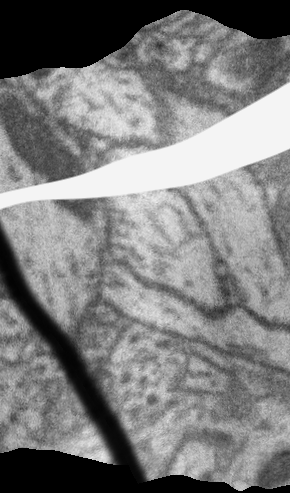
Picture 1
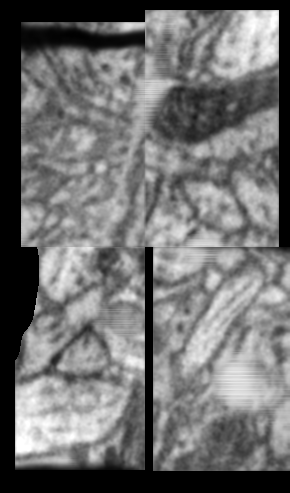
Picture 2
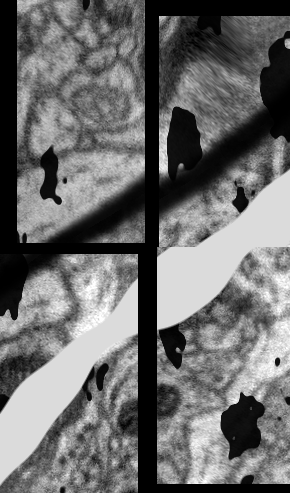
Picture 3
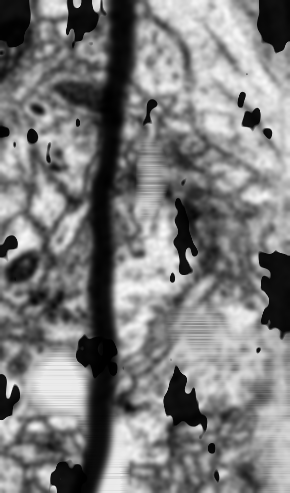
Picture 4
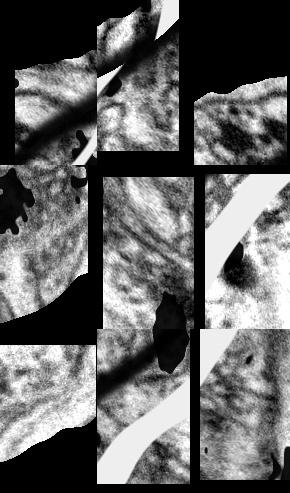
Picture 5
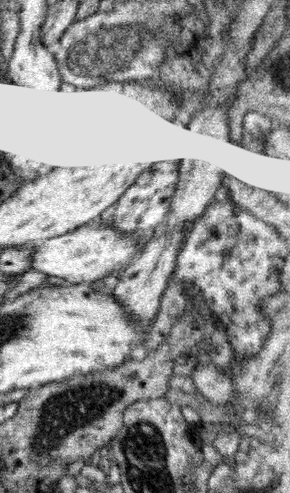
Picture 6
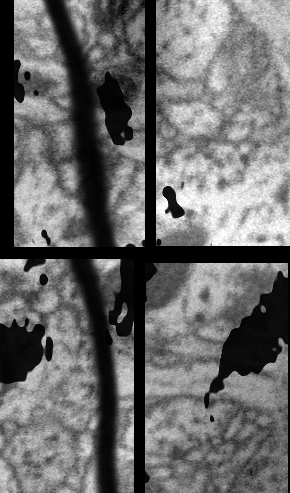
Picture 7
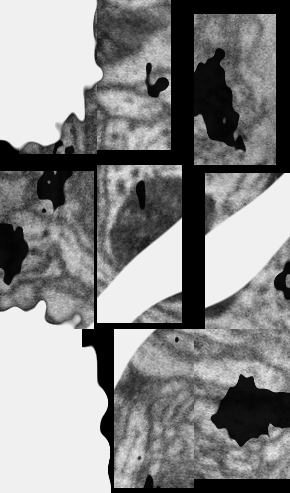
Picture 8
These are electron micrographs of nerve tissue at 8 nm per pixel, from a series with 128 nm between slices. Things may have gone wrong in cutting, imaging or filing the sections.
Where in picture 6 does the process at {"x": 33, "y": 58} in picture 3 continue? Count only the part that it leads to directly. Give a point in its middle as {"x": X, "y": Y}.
{"x": 61, "y": 15}

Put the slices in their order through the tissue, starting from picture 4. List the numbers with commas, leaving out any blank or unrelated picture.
4, 5, 7, 8, 2, 3, 6, 1

